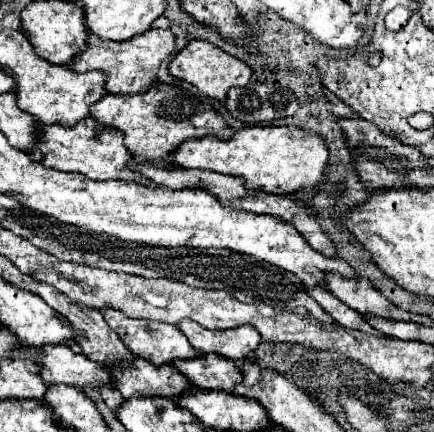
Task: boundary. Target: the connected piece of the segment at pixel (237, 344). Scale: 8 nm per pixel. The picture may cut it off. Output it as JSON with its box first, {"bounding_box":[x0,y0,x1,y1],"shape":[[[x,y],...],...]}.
{"bounding_box":[177,319,261,359],"shape":[[[183,319],[177,323],[177,327],[187,335],[189,343],[201,351],[201,353],[217,353],[227,359],[245,359],[249,353],[255,353],[261,335],[251,325],[241,325],[235,329],[223,329],[223,331],[209,331],[199,327],[191,319]]]}

